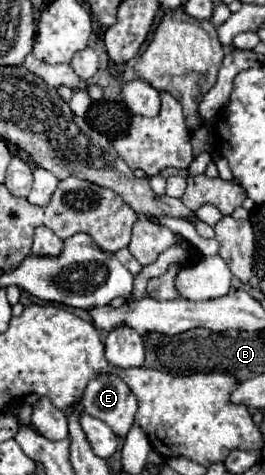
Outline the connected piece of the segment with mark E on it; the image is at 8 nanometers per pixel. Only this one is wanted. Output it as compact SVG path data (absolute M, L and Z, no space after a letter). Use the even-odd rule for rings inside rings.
M109 373L99 375L87 385L81 407L85 413L105 421L117 437L125 437L133 427L137 399L117 375Z

